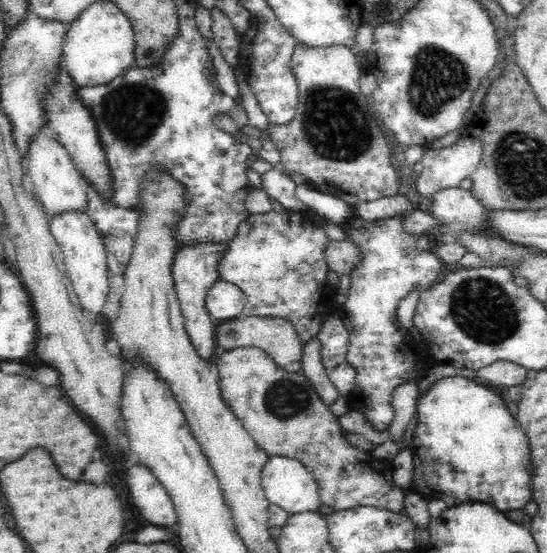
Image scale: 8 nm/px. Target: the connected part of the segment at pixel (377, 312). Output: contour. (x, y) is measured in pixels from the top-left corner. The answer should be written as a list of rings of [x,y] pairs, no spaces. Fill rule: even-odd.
[[[353,217],[349,219],[352,224],[346,235],[346,239],[360,247],[360,262],[354,265],[350,271],[351,279],[349,291],[346,293],[346,302],[339,307],[338,312],[341,315],[345,329],[349,332],[349,345],[346,354],[346,362],[350,363],[356,371],[354,389],[347,396],[351,404],[350,408],[365,414],[369,424],[377,431],[386,431],[394,416],[394,407],[391,405],[393,390],[400,383],[406,382],[409,378],[417,379],[425,377],[427,370],[436,365],[435,361],[417,351],[415,344],[405,342],[405,336],[395,325],[397,316],[397,306],[399,301],[407,297],[408,293],[418,287],[420,291],[429,289],[435,284],[443,262],[436,256],[434,247],[429,245],[426,235],[415,237],[409,235],[404,229],[402,220],[399,217],[388,219],[377,219],[365,223],[362,219]]]

